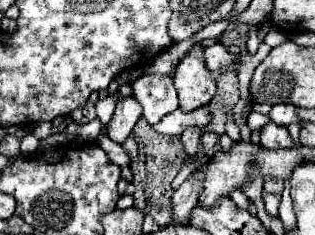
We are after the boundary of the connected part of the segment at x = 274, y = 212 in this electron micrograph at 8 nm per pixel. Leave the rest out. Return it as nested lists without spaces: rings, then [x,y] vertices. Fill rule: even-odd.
[[[263,192],[263,202],[265,202],[265,212],[271,218],[279,216],[279,204],[281,204],[281,194],[267,194]]]

